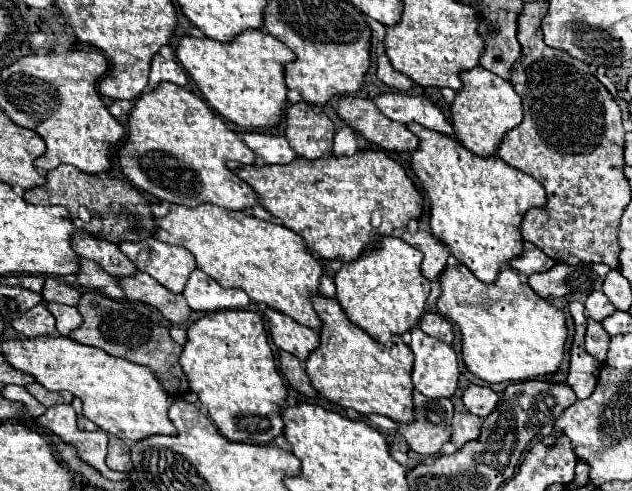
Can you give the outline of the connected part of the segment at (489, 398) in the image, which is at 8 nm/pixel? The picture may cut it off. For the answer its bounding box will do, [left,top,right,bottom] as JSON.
[463,386,499,418]

